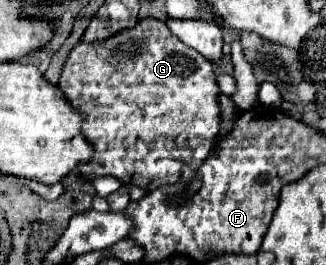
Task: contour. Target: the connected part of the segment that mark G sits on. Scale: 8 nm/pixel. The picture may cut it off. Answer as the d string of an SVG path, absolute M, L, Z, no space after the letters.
M153 17L139 19L135 27L119 31L109 39L97 39L97 43L79 41L65 59L59 87L75 109L87 113L83 133L95 147L95 155L81 167L85 177L113 175L121 183L137 185L147 191L173 185L179 181L185 163L191 167L201 165L217 135L221 111L217 105L219 89L213 65L199 51L181 43L163 21Z

